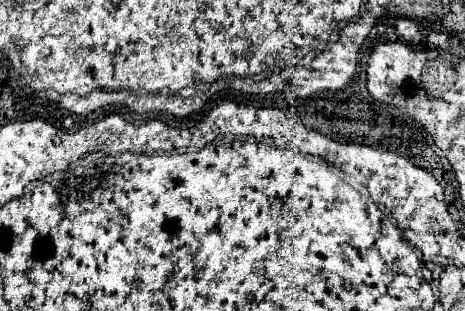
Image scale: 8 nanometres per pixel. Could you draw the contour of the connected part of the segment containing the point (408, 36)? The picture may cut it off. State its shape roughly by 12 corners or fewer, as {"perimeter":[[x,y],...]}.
{"perimeter":[[408,17],[395,22],[396,33],[407,42],[418,43],[420,30]]}

